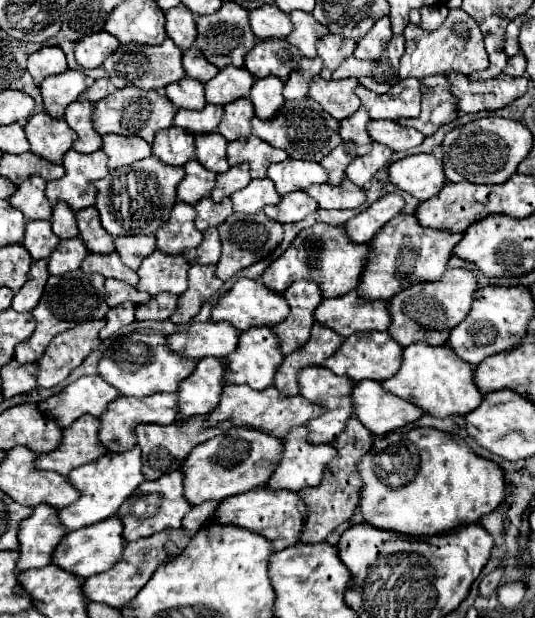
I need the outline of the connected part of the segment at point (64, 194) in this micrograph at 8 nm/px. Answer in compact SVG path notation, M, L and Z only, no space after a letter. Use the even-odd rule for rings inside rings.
M75 149L63 155L65 175L57 181L47 181L45 195L55 205L57 201L69 203L73 211L91 207L95 203L95 181L103 179L107 169L107 159L103 151L79 153Z

